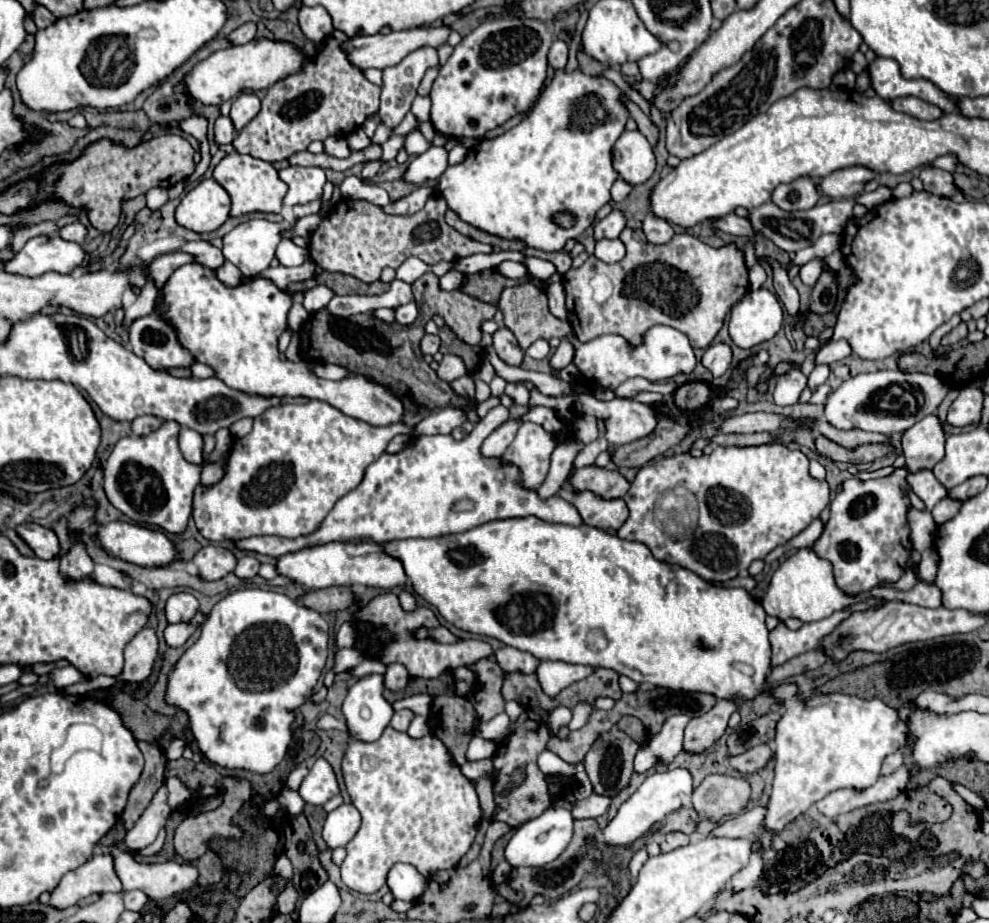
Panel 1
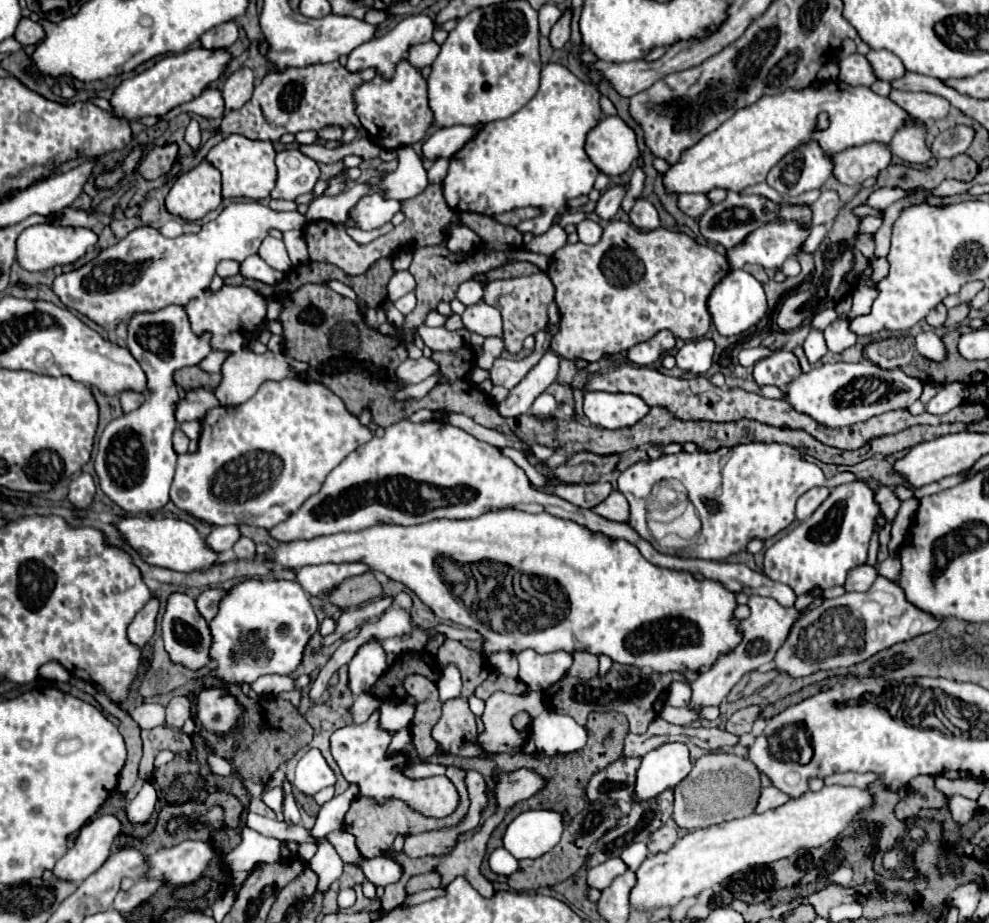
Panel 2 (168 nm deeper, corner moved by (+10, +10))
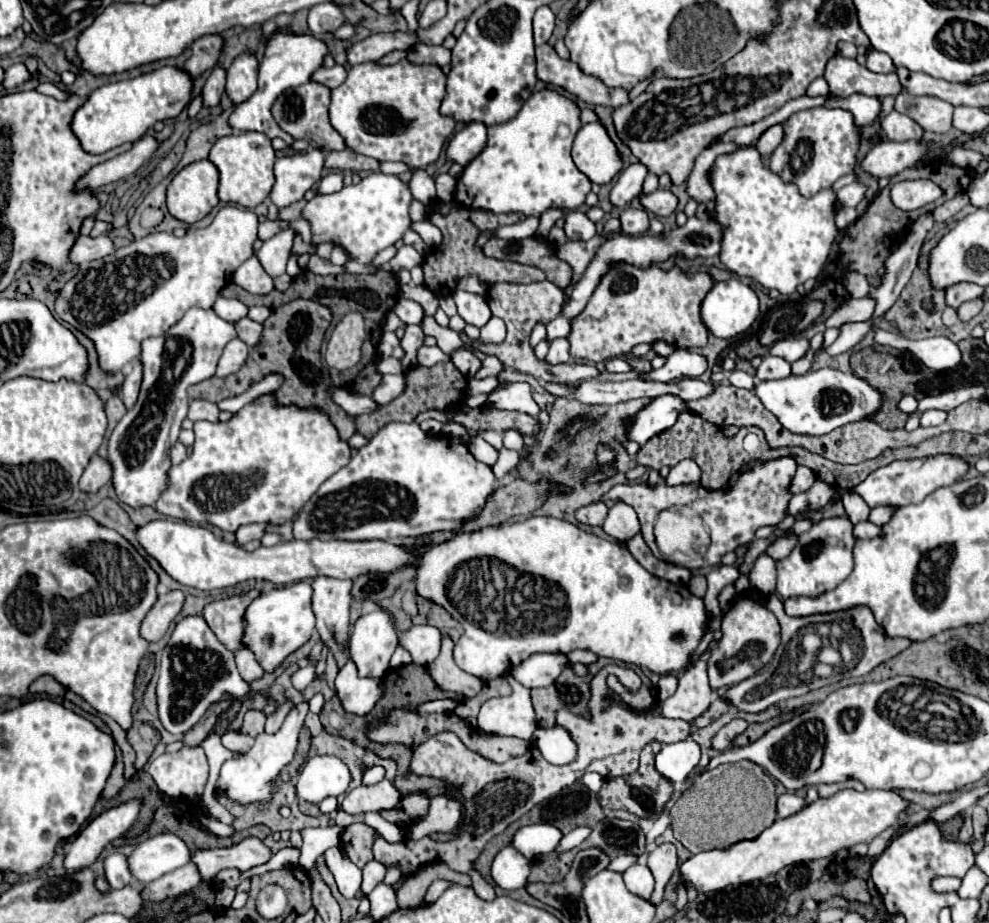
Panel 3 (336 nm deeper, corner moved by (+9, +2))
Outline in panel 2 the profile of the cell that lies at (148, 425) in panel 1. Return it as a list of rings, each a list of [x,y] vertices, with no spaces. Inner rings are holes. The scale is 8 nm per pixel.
[[[124,391],[120,395],[120,403],[122,403],[122,411],[130,413],[132,409],[138,409],[142,403],[146,401],[144,393],[136,393],[136,391]]]

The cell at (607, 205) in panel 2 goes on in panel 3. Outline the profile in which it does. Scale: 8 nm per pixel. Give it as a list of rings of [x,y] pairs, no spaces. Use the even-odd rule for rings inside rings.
[[[639,161],[625,167],[619,173],[619,179],[615,181],[615,185],[611,189],[611,203],[615,207],[625,207],[635,197],[639,197],[641,191],[643,191],[643,179],[645,179],[647,173],[649,173],[647,167],[643,163],[639,163]]]

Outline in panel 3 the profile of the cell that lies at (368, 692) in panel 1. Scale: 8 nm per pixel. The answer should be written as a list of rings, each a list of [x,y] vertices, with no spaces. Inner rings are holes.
[[[377,605],[375,611],[361,615],[351,633],[351,659],[361,677],[381,677],[389,669],[389,659],[399,645],[393,615]]]

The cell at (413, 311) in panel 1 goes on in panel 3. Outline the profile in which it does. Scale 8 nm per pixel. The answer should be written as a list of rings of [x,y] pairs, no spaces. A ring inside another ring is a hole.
[[[399,299],[397,305],[395,305],[395,315],[405,323],[405,325],[411,325],[411,323],[421,323],[423,319],[423,309],[419,303],[411,301],[411,299]]]

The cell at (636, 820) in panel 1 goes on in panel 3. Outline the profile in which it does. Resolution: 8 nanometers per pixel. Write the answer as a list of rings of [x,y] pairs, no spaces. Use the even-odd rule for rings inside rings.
[[[687,737],[685,741],[663,745],[661,753],[655,759],[655,767],[663,777],[671,779],[675,785],[681,785],[699,765],[699,759],[701,747],[691,737]]]

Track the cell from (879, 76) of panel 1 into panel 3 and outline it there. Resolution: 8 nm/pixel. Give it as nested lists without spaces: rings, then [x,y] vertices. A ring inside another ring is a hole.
[[[869,51],[867,53],[867,69],[873,73],[891,73],[891,71],[895,71],[895,65],[887,53]]]

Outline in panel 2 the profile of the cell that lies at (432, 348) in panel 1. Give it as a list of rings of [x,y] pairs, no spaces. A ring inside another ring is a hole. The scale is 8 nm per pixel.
[[[423,324],[417,330],[424,345],[432,351],[454,351],[466,343],[470,343],[470,331],[446,331],[444,327],[428,327]]]

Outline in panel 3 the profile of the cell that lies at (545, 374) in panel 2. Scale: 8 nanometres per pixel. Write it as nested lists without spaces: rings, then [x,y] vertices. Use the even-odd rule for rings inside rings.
[[[557,337],[557,339],[551,341],[549,353],[547,353],[547,361],[553,363],[553,365],[555,365],[555,363],[567,363],[567,361],[571,361],[567,337]]]

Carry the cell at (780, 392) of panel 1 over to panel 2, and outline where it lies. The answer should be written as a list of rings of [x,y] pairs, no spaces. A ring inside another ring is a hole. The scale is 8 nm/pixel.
[[[780,351],[772,357],[764,357],[754,365],[754,381],[758,385],[784,387],[802,373],[798,357],[792,351]]]

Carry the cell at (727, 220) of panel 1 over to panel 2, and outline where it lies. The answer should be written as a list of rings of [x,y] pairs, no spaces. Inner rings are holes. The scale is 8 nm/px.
[[[678,195],[678,207],[688,217],[698,219],[712,207],[712,201],[706,195]]]

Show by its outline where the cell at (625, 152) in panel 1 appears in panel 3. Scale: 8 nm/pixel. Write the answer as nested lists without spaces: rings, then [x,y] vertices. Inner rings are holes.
[[[585,123],[575,135],[571,157],[591,183],[609,183],[623,167],[621,155],[601,123]]]

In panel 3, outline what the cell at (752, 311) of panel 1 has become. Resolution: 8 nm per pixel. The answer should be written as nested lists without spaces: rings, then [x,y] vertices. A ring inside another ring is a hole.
[[[727,279],[727,281],[719,281],[711,287],[711,291],[705,295],[703,303],[701,303],[701,319],[707,325],[707,329],[721,339],[729,339],[729,337],[737,337],[741,333],[745,333],[753,321],[759,315],[759,299],[755,295],[755,291],[751,287],[747,287],[745,283],[741,283],[739,279]]]

